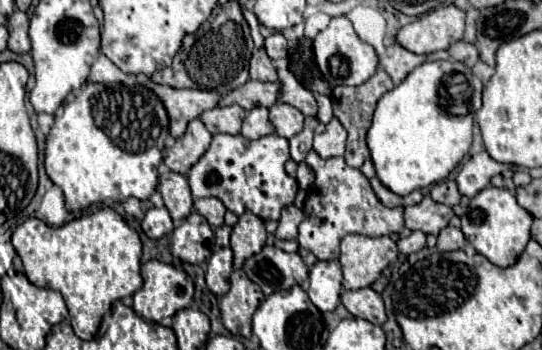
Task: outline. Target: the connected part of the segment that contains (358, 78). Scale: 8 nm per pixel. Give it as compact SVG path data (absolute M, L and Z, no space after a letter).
M333 17L329 27L323 29L315 37L313 49L315 49L315 61L317 61L323 77L333 87L335 85L361 85L375 73L375 69L379 65L375 49L357 37L353 23L347 17Z

